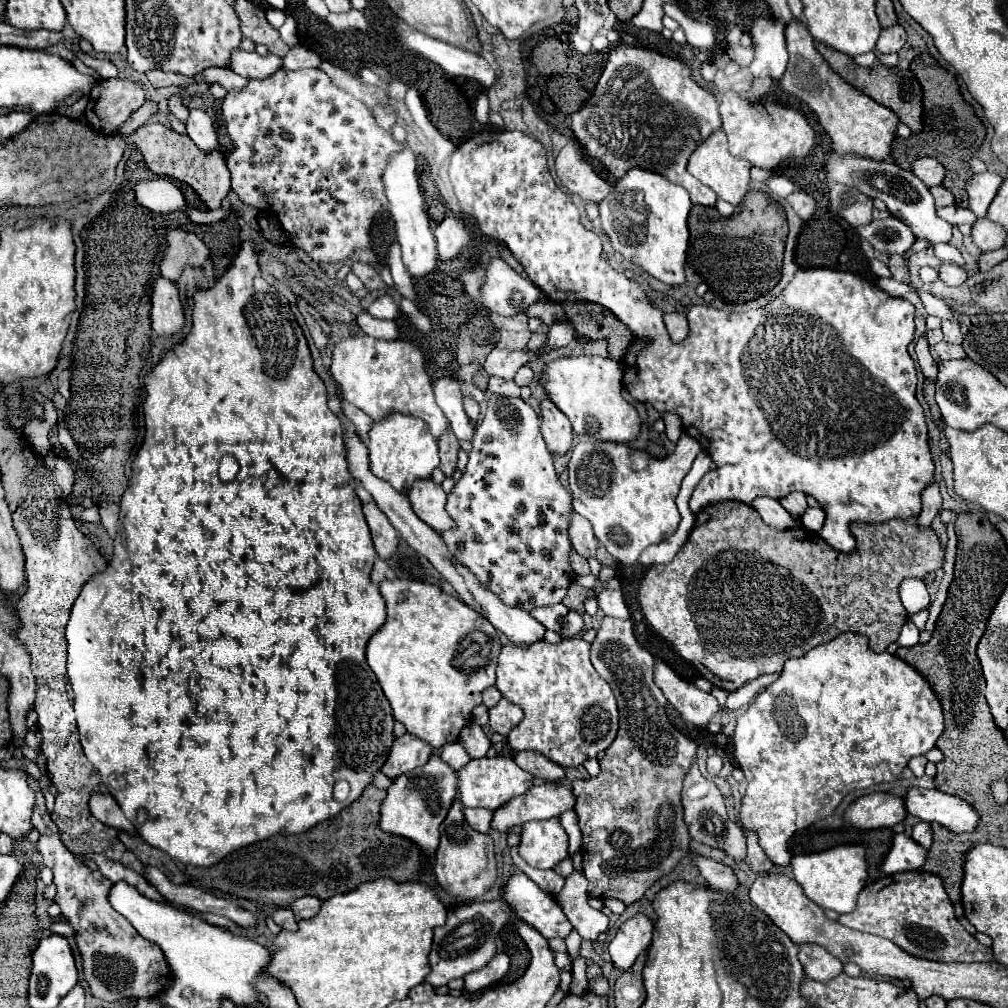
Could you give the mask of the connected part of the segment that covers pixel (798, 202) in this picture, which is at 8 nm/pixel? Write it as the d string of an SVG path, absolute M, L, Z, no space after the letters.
M796 191L796 193L788 195L786 201L794 207L796 215L800 219L804 219L804 221L808 221L814 215L814 211L816 211L816 201L808 193L804 193L804 191Z

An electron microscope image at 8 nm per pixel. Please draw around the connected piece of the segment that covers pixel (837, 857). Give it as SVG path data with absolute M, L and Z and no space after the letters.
M838 845L828 851L798 855L792 859L794 879L802 885L804 893L822 909L832 909L836 913L850 913L856 907L858 893L866 885L866 859L862 845Z

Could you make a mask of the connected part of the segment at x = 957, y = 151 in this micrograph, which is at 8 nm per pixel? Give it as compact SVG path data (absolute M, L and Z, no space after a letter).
M930 53L918 55L910 63L910 69L914 71L914 75L918 77L918 81L922 83L922 89L924 89L924 115L922 115L924 131L920 135L912 135L910 139L896 137L896 143L894 143L896 147L894 147L892 159L902 169L910 169L912 161L920 159L920 157L938 159L948 169L948 175L942 185L952 191L952 195L956 197L956 205L964 207L964 205L968 205L968 195L966 195L964 185L972 177L972 169L970 169L968 161L982 147L982 143L986 139L986 127L976 117L976 111L972 109L972 105L960 93L960 85L956 81L956 77L950 71L946 71L944 67L940 67L938 61Z

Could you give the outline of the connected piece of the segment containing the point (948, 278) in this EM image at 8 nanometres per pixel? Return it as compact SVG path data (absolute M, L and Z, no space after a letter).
M942 263L942 267L940 267L940 279L946 285L950 285L950 287L958 287L958 285L964 285L964 281L968 279L968 275L966 275L966 271L962 267Z

